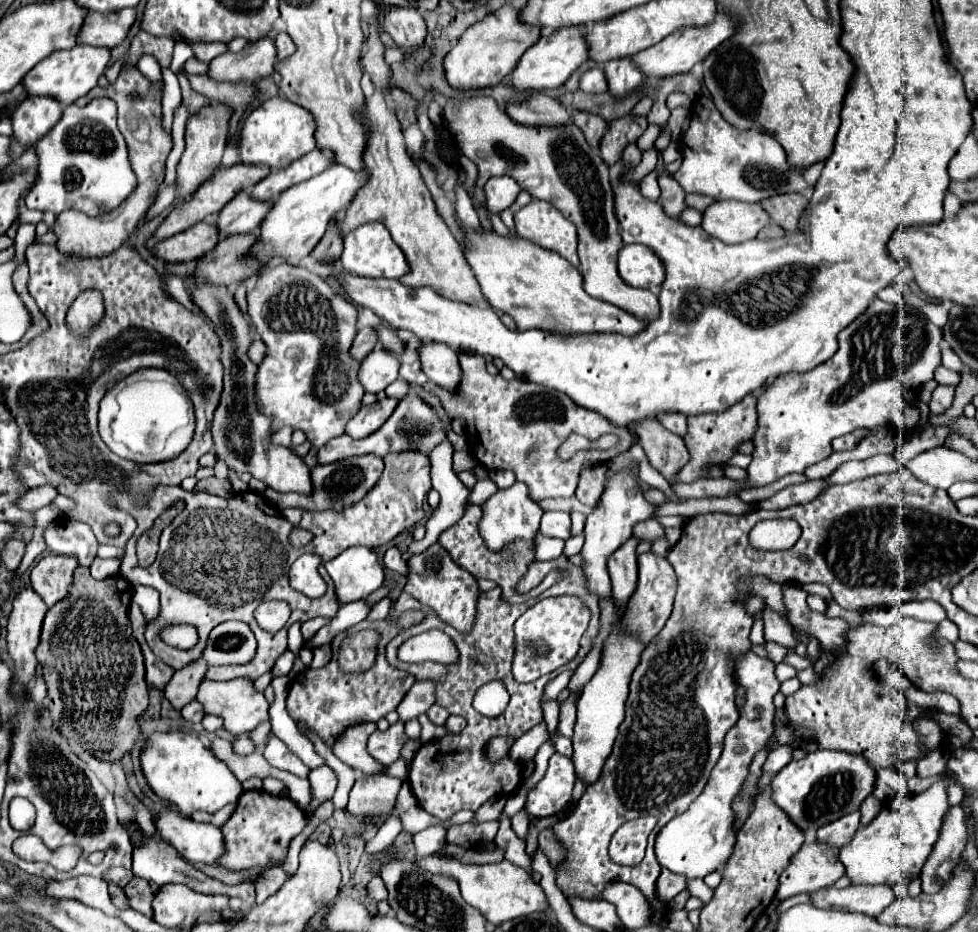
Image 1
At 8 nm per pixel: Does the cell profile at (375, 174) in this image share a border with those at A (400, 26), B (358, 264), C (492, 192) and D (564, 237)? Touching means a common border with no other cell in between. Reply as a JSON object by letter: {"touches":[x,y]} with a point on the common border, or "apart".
{"A":{"touches":[380,25]},"B":{"touches":[392,240]},"C":"apart","D":"apart"}

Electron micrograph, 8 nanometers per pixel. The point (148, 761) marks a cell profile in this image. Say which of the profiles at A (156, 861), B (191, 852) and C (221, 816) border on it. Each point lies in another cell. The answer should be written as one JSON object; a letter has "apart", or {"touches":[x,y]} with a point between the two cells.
{"A":"apart","B":{"touches":[182,813]},"C":{"touches":[216,811]}}

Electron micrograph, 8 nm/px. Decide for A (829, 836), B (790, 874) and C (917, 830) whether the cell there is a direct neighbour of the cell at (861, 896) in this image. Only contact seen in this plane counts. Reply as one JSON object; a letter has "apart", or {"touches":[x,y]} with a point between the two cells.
{"A":"apart","B":{"touches":[820,888]},"C":{"touches":[872,884]}}

